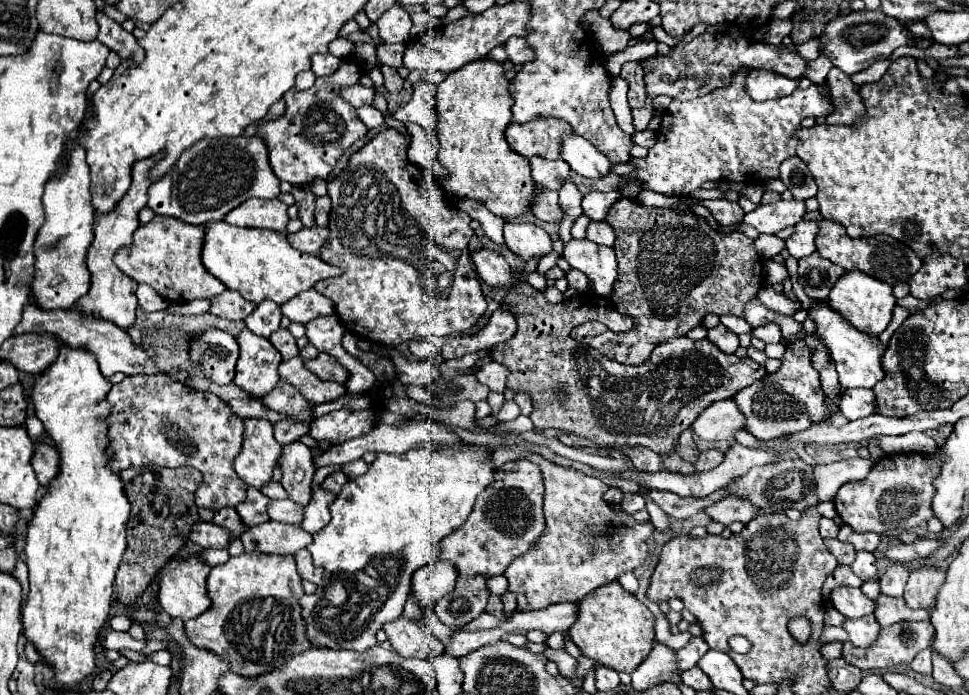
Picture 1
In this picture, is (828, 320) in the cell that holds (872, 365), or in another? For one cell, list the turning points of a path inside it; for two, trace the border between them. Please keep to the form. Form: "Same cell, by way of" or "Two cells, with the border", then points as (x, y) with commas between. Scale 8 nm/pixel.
Same cell, by way of (850, 346), (834, 322)

